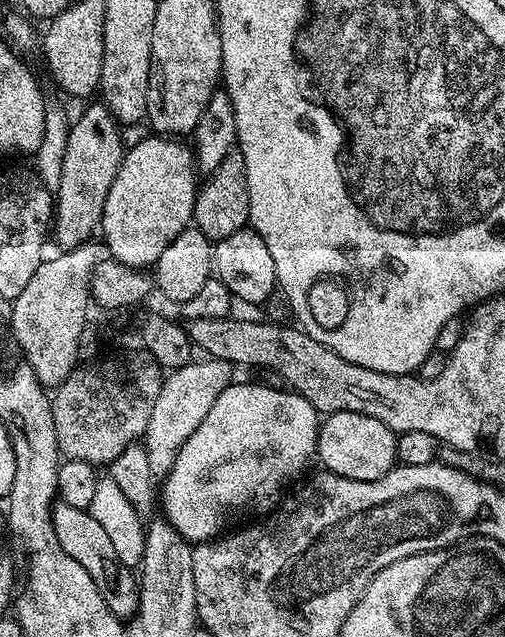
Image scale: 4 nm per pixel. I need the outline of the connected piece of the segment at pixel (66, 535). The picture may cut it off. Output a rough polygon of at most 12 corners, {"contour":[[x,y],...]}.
{"contour":[[54,503],[59,546],[103,602],[138,615],[138,577],[86,509]]}

